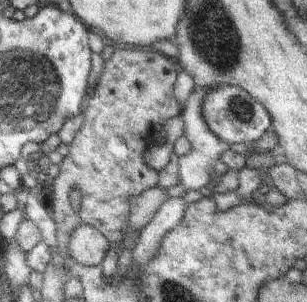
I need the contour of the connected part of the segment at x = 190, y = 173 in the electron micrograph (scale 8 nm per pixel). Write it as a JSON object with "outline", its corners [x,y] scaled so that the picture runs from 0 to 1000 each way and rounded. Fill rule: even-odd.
{"outline":[[[687,288],[658,291],[658,298],[625,298],[606,344],[590,368],[596,424],[593,450],[606,454],[619,477],[619,500],[599,517],[580,523],[580,616],[603,626],[603,639],[619,632],[638,632],[655,619],[671,619],[684,599],[684,576],[697,550],[697,536],[717,533],[717,520],[736,503],[736,497],[756,497],[772,510],[808,517],[834,483],[834,474],[798,477],[743,477],[726,470],[678,424],[678,411],[664,404],[658,391],[658,338],[664,338],[664,318],[684,305]]]}

